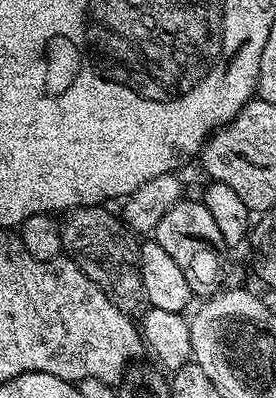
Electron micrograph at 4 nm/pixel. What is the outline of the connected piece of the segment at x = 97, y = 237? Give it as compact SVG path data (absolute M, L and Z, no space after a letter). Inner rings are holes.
M106 206L72 207L62 216L59 224L63 251L66 258L73 260L79 270L86 273L121 309L121 313L132 317L142 316L147 311L145 286L139 268L139 246L136 236L125 229L118 214L110 215ZM135 238L135 239L134 239Z

